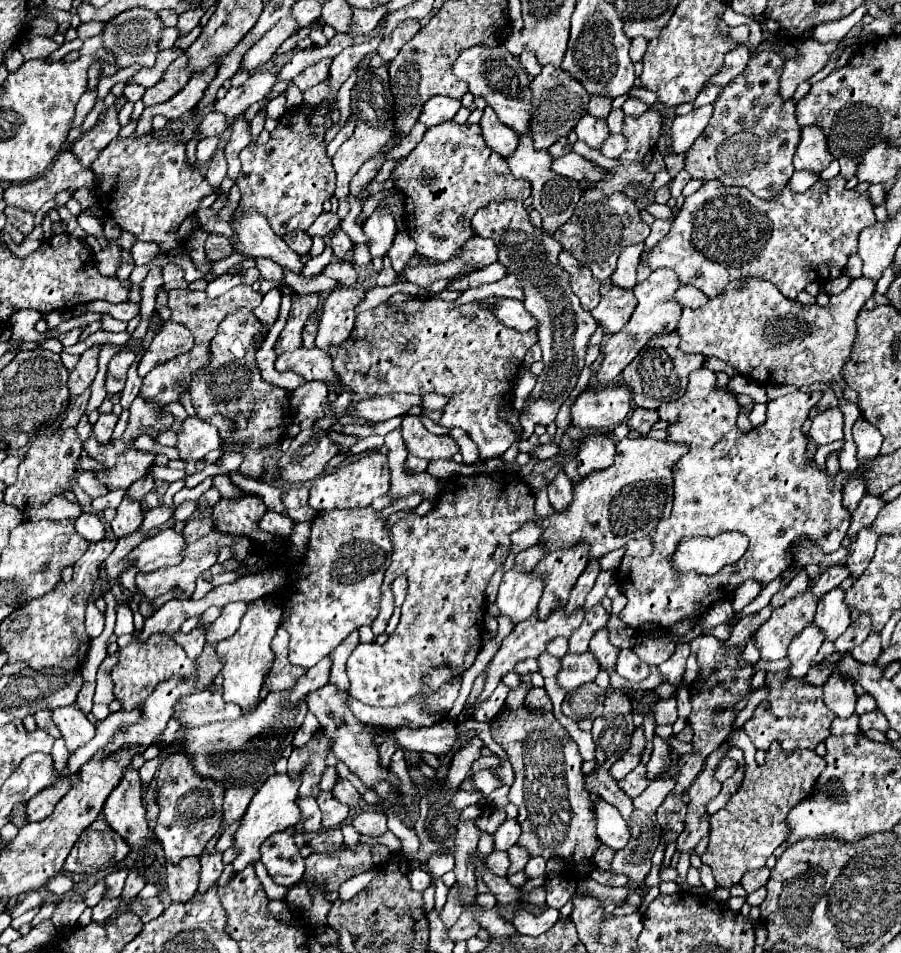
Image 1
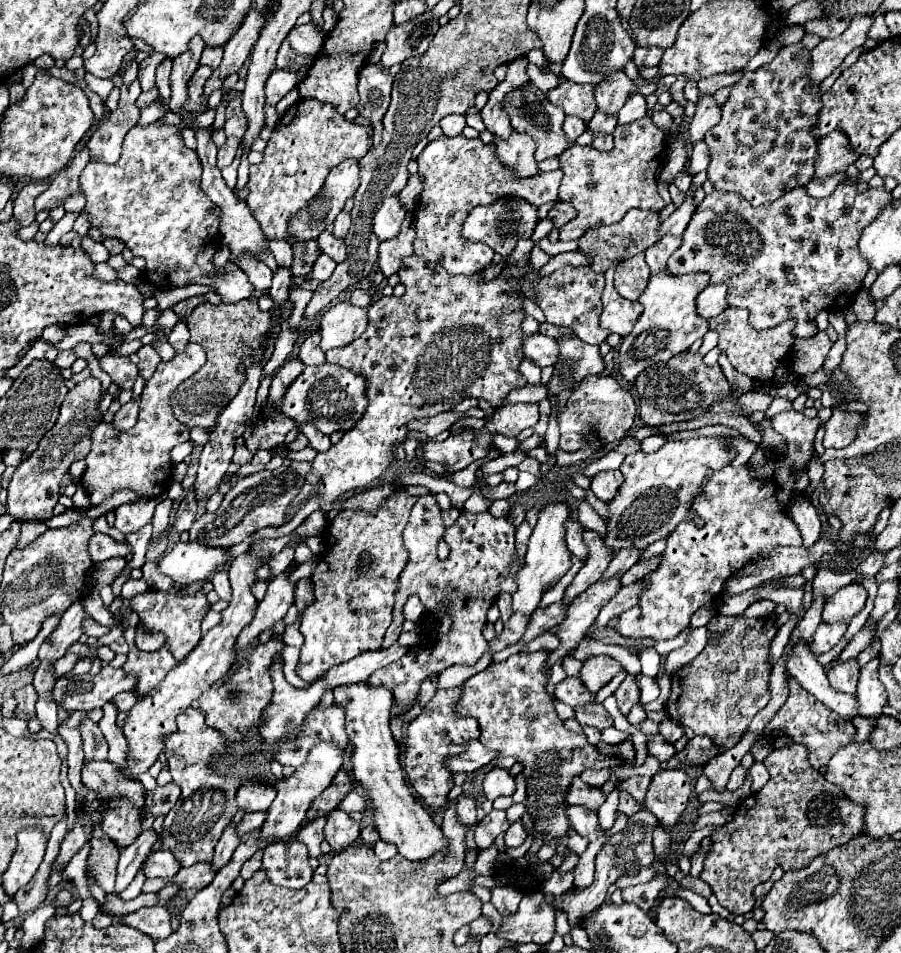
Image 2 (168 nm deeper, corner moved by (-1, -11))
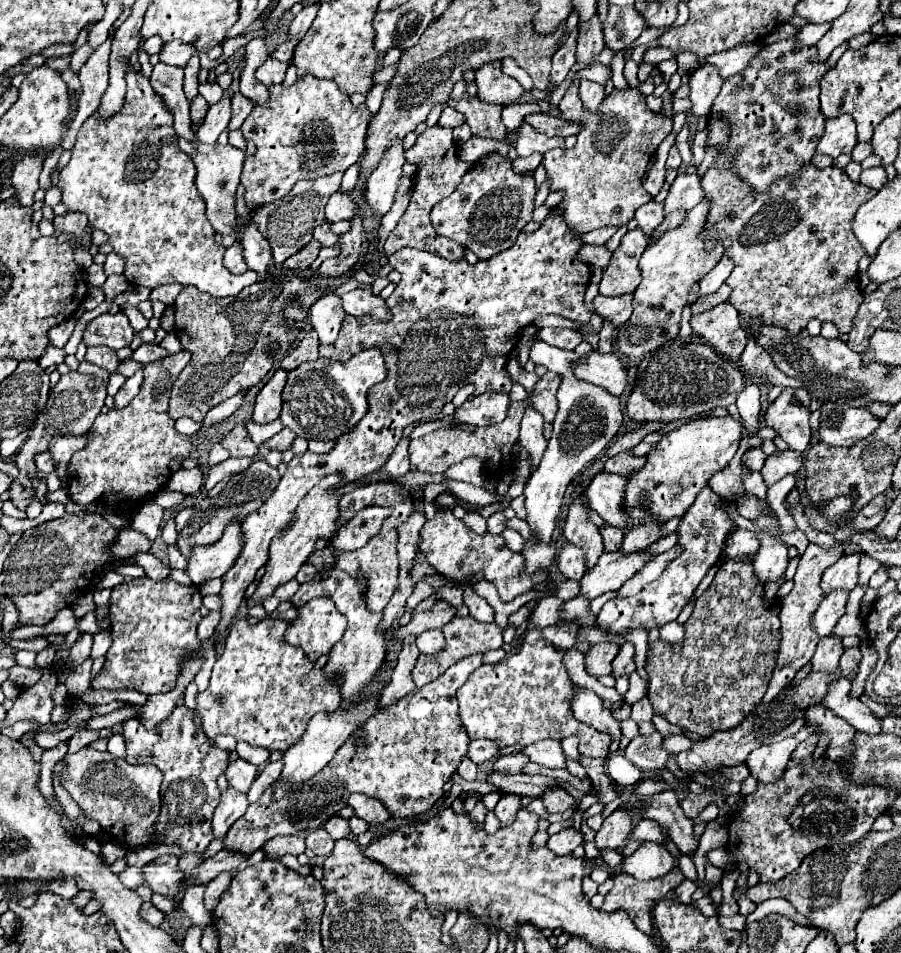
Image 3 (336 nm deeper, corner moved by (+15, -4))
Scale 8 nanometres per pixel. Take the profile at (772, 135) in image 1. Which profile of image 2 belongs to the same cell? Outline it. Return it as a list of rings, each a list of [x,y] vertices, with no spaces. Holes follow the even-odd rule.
[[[800,43],[782,47],[772,63],[742,75],[722,105],[720,123],[706,133],[704,141],[710,151],[708,181],[718,191],[740,193],[752,207],[760,207],[794,187],[806,185],[812,179],[816,159],[816,137],[810,135],[810,127],[816,123],[816,111],[820,111],[820,95],[818,87],[808,83],[808,49]]]

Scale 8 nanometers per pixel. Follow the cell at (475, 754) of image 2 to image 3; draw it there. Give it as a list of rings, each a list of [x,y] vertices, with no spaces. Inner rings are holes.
[[[472,740],[468,746],[468,756],[474,764],[482,764],[486,760],[492,760],[498,754],[500,746],[494,740]]]

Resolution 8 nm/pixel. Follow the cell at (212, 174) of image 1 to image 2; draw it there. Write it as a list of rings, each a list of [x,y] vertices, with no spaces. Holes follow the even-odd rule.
[[[226,139],[226,143],[218,149],[218,167],[220,169],[224,169],[226,165],[230,165],[234,161],[238,145],[240,145],[238,139]]]

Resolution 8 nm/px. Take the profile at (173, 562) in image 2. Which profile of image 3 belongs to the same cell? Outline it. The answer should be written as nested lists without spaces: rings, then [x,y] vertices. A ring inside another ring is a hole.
[[[242,522],[230,524],[220,542],[212,546],[196,546],[188,560],[188,576],[200,586],[204,580],[222,578],[234,566],[242,552]]]

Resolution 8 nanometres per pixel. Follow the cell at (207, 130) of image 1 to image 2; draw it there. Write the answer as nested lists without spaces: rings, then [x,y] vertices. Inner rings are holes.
[[[236,113],[230,119],[226,119],[224,133],[226,133],[226,137],[238,137],[240,139],[240,135],[244,135],[244,113]]]

